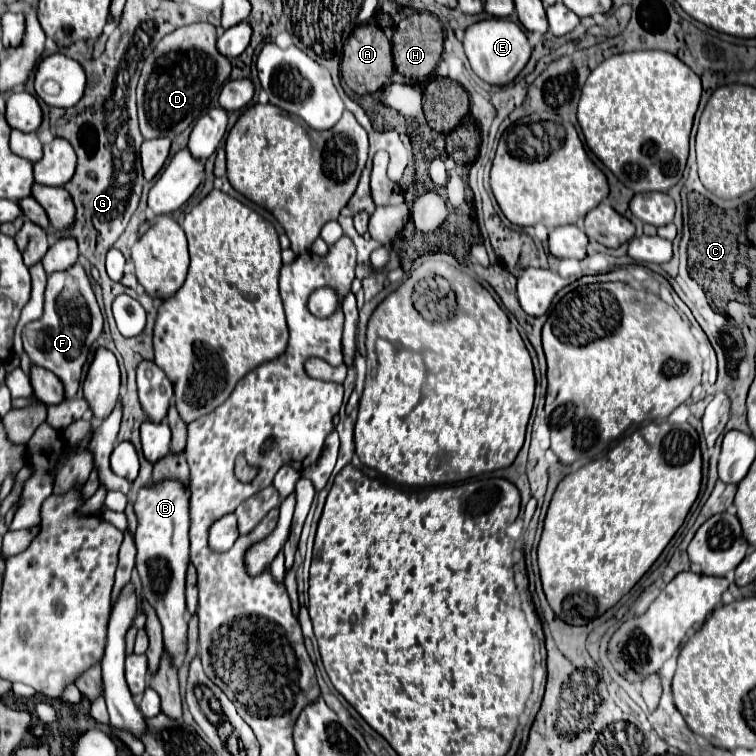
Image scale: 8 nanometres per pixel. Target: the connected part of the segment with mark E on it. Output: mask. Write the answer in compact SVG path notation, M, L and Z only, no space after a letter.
M486 19L470 25L464 35L464 51L472 71L490 85L508 85L526 67L532 47L524 31L508 19Z

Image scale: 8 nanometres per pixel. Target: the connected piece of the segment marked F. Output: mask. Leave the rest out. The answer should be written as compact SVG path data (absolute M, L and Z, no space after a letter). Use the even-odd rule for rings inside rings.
M74 265L64 273L52 273L46 285L44 299L44 315L38 321L32 321L24 327L22 341L24 351L30 357L32 365L40 365L64 381L64 392L72 399L78 391L82 367L88 359L92 343L102 333L102 313L92 293L90 281L82 269L82 265Z

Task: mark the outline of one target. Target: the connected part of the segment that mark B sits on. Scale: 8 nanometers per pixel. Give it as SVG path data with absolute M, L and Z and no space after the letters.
M164 481L160 485L144 487L134 503L138 529L136 529L136 567L142 579L142 589L150 605L154 605L162 629L164 629L164 649L180 661L186 651L186 629L188 623L184 619L186 601L184 601L184 579L188 567L188 493L182 489L178 481Z

